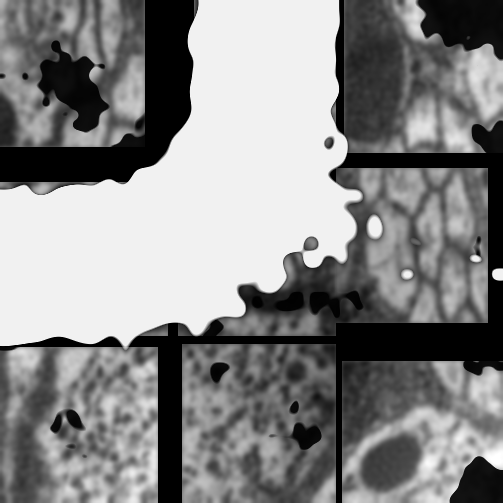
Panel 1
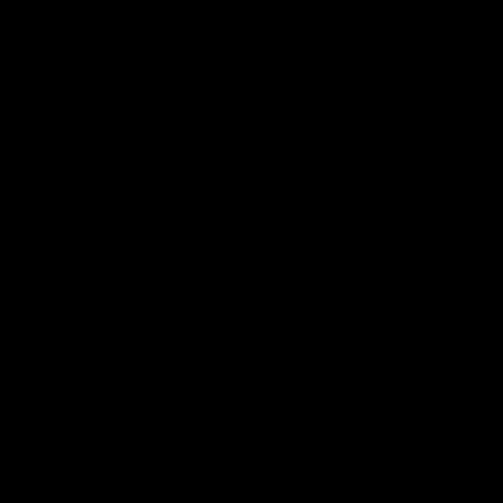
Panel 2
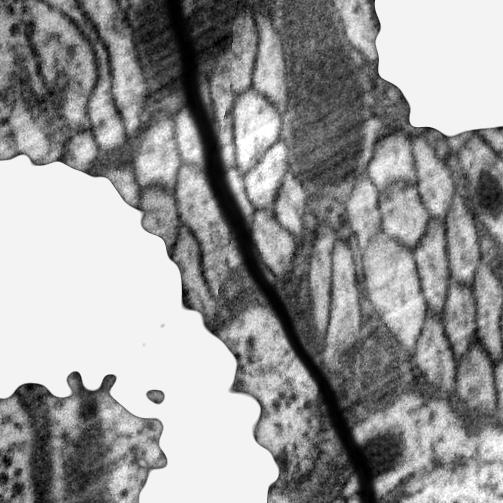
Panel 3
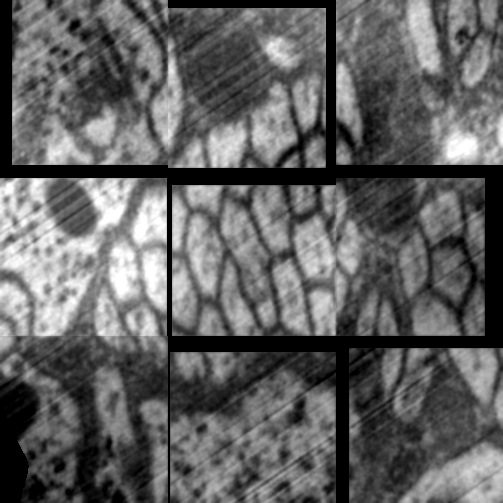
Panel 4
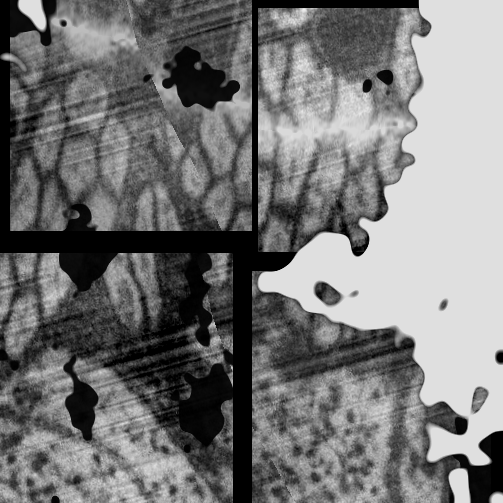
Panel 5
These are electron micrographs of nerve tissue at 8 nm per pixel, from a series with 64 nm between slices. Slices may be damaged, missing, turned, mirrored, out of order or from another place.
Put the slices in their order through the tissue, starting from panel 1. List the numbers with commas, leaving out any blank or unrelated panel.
1, 3, 4, 5

